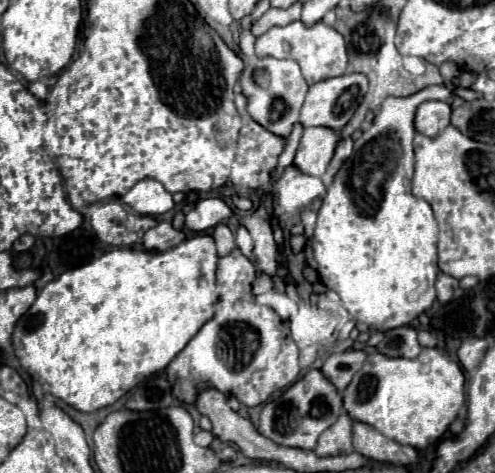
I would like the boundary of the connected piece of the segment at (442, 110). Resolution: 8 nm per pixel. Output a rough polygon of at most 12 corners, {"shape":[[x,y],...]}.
{"shape":[[426,101],[416,109],[414,127],[436,137],[450,125],[450,105]]}

